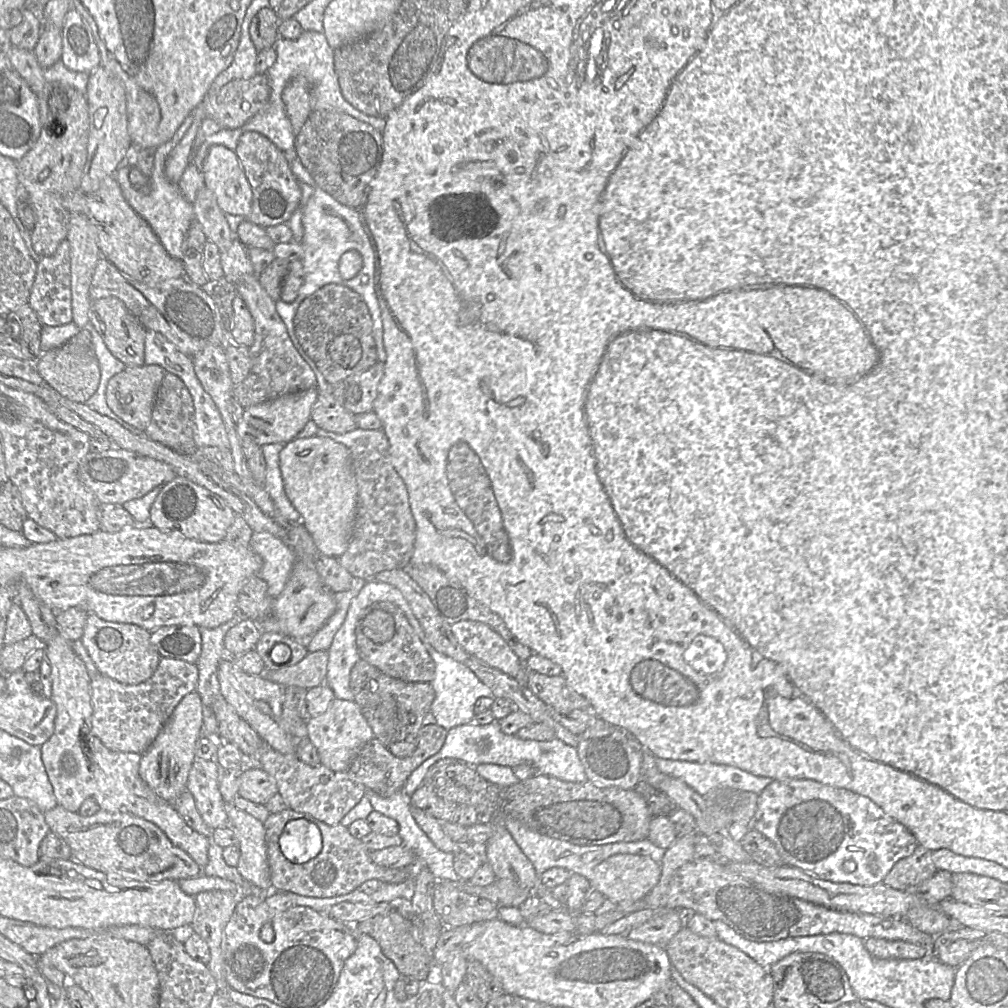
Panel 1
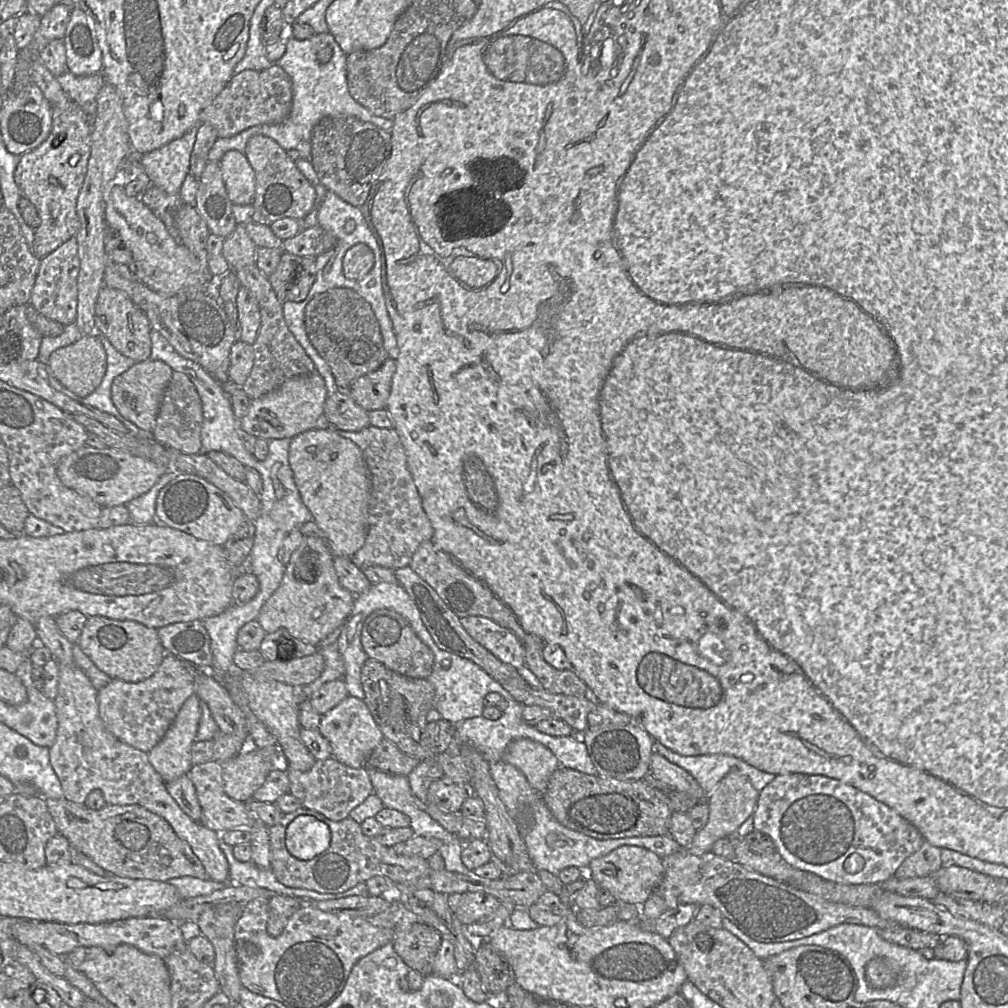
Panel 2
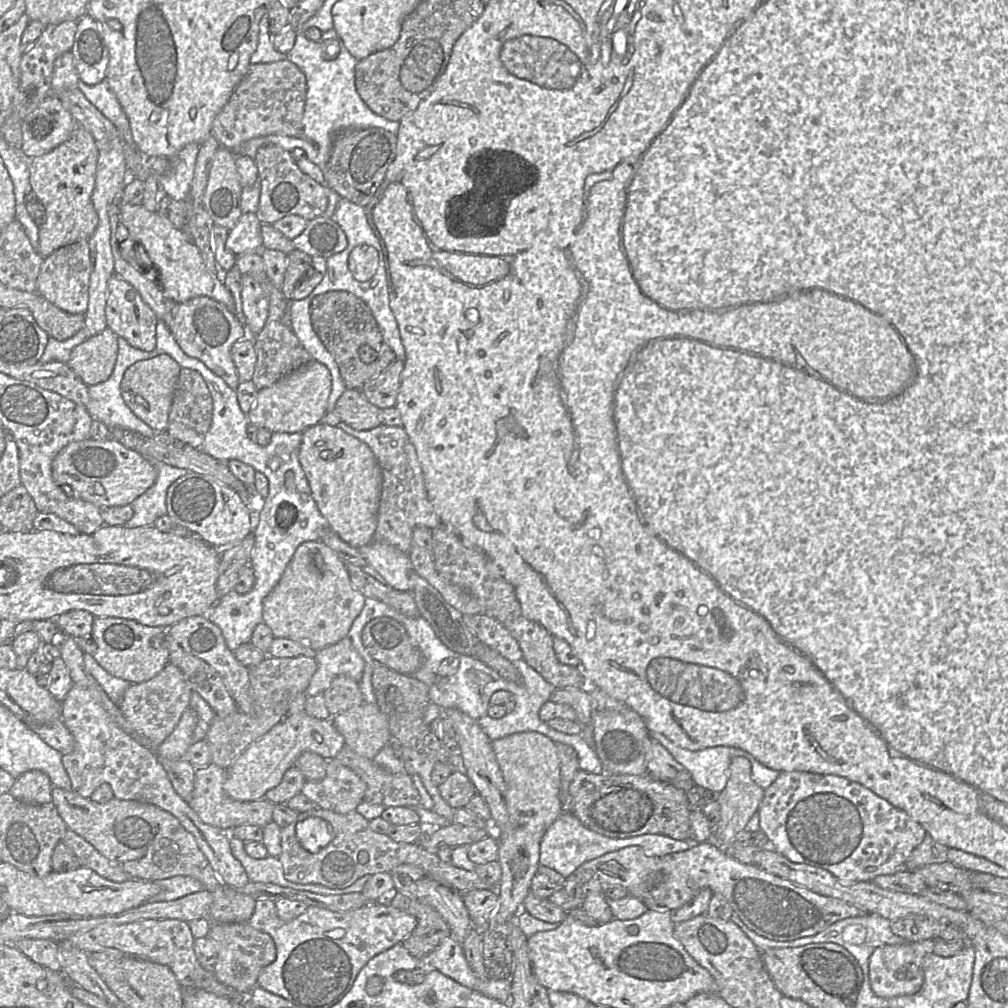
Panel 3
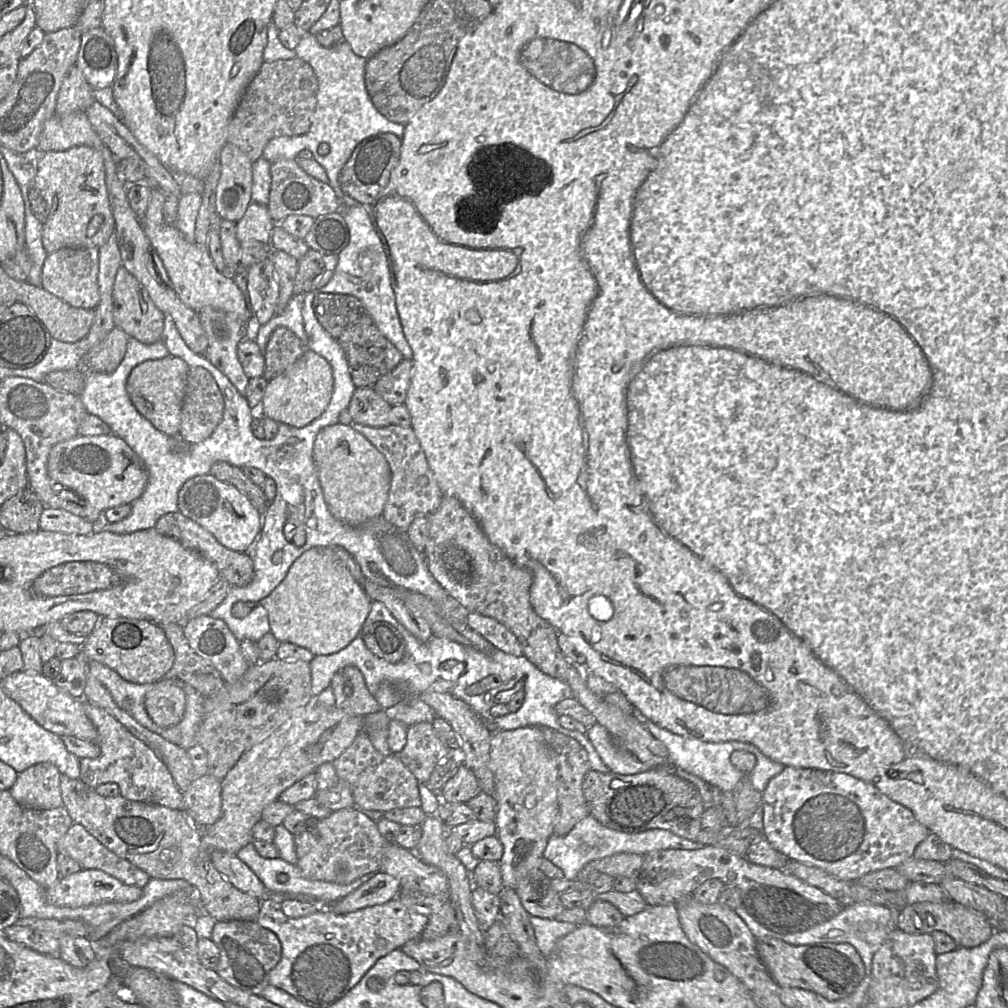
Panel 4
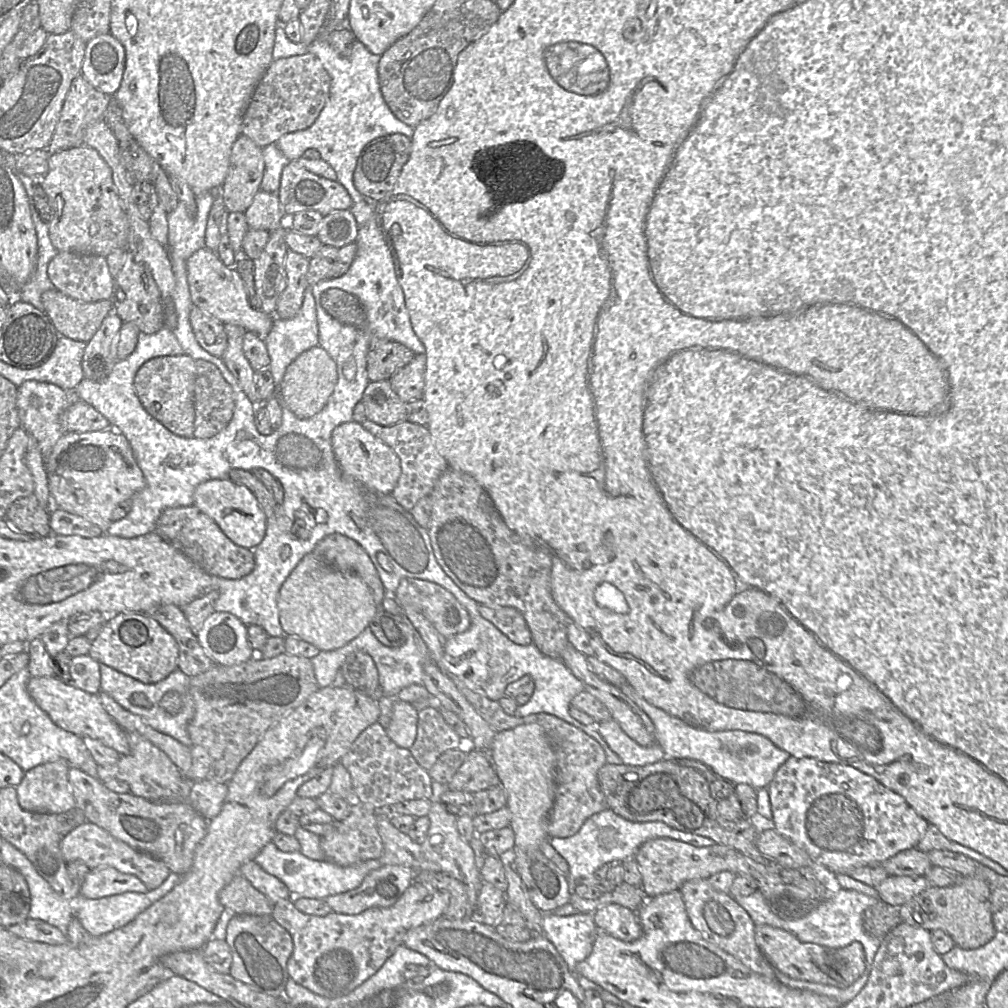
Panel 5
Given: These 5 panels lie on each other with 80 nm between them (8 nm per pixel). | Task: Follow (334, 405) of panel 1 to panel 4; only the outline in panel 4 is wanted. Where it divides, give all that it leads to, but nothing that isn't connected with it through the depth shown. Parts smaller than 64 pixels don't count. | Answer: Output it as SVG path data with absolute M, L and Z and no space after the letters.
M373 387L357 388L347 407L353 421L370 427L390 425L389 412L392 406Z

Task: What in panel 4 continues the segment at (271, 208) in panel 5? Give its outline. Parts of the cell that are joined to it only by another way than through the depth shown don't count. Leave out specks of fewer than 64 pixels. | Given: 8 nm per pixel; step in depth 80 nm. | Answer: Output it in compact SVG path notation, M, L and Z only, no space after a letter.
M250 202L243 217L237 222L236 236L240 243L256 240L269 244L270 236L275 225L267 205Z

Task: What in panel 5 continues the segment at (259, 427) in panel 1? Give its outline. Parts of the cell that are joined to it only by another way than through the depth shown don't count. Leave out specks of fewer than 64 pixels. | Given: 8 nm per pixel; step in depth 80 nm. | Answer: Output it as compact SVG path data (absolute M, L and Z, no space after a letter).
M313 347L300 354L286 369L277 387L277 397L282 408L287 408L299 419L308 419L318 414L327 404L337 383L337 365L326 350Z

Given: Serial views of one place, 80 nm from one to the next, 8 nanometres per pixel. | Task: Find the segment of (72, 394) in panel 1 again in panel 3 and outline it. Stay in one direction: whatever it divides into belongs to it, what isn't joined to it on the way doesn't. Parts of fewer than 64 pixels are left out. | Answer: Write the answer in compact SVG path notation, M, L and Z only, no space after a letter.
M107 328L75 347L67 365L87 386L92 386L110 377L117 354L118 336Z

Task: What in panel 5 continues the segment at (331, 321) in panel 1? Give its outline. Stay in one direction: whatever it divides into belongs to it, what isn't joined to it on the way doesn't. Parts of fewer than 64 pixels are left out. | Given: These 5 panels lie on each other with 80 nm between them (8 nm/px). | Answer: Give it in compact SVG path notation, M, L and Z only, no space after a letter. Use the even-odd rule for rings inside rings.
M330 289L322 293L320 303L342 325L352 326L360 331L368 330L365 308L355 295L340 289ZM372 337L367 354L367 376L370 382L389 380L415 357L402 344L384 338Z

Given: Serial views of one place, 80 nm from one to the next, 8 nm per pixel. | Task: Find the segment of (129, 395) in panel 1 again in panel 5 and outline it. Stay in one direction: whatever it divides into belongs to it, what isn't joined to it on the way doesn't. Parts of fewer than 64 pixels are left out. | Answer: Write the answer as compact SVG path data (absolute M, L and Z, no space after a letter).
M177 355L153 358L144 363L134 378L136 395L144 409L177 436L193 438L195 409L194 384L196 361L190 356Z

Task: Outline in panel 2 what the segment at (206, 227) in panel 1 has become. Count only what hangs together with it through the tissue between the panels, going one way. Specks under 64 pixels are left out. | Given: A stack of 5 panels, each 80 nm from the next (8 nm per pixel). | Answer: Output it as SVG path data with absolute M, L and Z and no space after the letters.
M219 161L208 162L199 179L195 207L211 234L226 239L237 227Z

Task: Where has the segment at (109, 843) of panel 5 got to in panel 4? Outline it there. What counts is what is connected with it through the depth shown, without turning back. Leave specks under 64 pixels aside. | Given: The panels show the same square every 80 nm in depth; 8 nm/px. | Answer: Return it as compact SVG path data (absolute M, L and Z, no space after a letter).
M74 823L57 844L57 852L76 860L83 869L98 869L129 885L144 888L151 877L129 861L118 857Z

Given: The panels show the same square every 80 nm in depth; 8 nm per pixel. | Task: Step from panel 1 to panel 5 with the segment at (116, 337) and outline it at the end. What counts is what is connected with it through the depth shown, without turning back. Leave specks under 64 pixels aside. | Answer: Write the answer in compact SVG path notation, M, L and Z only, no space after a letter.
M127 251L126 261L114 279L111 301L113 313L123 323L134 324L142 334L155 334L165 326L165 300L163 300L150 270L144 264L136 262Z

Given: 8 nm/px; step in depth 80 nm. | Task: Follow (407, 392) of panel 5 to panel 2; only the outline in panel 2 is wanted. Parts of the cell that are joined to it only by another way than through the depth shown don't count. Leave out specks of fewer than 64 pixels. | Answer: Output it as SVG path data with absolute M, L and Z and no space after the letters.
M388 359L377 370L358 378L348 390L342 391L368 412L385 409L395 371L395 359Z

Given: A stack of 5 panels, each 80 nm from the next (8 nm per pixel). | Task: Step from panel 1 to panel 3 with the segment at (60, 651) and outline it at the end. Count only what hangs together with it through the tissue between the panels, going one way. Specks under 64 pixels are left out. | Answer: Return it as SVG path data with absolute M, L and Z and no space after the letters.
M73 685L61 701L61 720L74 738L72 751L62 757L72 791L90 798L99 786L109 784L116 799L144 802L169 812L195 837L199 849L225 885L243 888L250 882L243 865L232 854L230 831L203 823L189 803L175 791L155 752L144 747L117 725L87 690Z

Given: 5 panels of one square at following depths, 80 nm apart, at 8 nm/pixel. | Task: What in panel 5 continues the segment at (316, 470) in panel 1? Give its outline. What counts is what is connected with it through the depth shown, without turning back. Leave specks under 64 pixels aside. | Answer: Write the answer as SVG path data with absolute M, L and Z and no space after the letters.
M351 421L337 426L332 433L332 447L343 472L383 494L391 494L401 475L400 459L383 441L372 435L360 423Z

